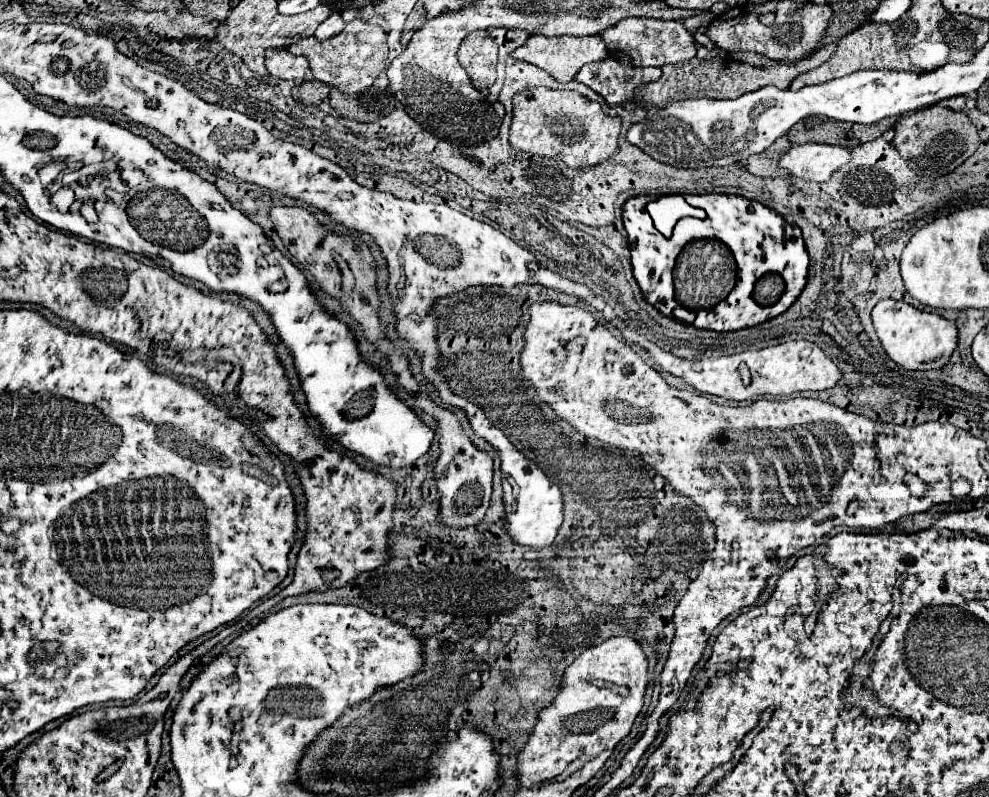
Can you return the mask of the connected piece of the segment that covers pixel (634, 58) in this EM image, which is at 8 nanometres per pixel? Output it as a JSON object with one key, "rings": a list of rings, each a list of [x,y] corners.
{"rings":[[[621,19],[619,23],[607,27],[599,33],[605,41],[607,51],[619,63],[635,65],[635,67],[663,67],[667,63],[679,63],[691,59],[697,49],[693,45],[693,37],[687,33],[681,21],[659,21],[659,19]]]}

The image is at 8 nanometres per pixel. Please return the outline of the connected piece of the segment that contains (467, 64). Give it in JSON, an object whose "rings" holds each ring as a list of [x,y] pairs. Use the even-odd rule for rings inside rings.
{"rings":[[[475,31],[463,39],[457,51],[457,59],[461,67],[467,71],[473,87],[477,91],[489,89],[495,79],[495,65],[497,65],[497,45],[487,35],[487,31]]]}

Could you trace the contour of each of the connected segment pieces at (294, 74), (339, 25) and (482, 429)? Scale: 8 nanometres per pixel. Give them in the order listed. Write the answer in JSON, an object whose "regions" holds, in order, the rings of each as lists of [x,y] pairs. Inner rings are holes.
{"regions":[[[[269,49],[265,53],[265,67],[273,77],[285,79],[285,81],[303,81],[305,73],[309,71],[309,61],[305,57],[291,55],[289,51],[277,51]]],[[[331,11],[331,15],[317,27],[315,37],[317,37],[317,39],[329,39],[329,37],[337,35],[337,31],[341,31],[343,27],[345,27],[345,23],[343,23],[341,15],[339,15],[337,11]]],[[[449,387],[443,389],[443,395],[439,399],[447,405],[453,405],[457,409],[463,409],[465,415],[469,417],[469,425],[475,431],[477,437],[485,439],[501,459],[501,471],[503,471],[503,505],[505,505],[505,531],[511,535],[511,539],[523,547],[547,547],[553,543],[557,529],[563,523],[563,495],[561,489],[547,479],[547,475],[527,459],[523,453],[515,449],[515,445],[507,439],[507,435],[497,429],[483,413],[477,409],[475,403],[467,403],[461,397],[449,393]]]]}

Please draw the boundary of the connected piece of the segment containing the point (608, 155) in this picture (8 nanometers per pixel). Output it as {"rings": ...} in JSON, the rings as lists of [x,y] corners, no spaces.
{"rings":[[[533,87],[513,97],[509,143],[517,151],[561,159],[573,169],[591,169],[615,157],[619,151],[619,135],[621,117],[605,113],[597,101],[591,101],[577,91]]]}

